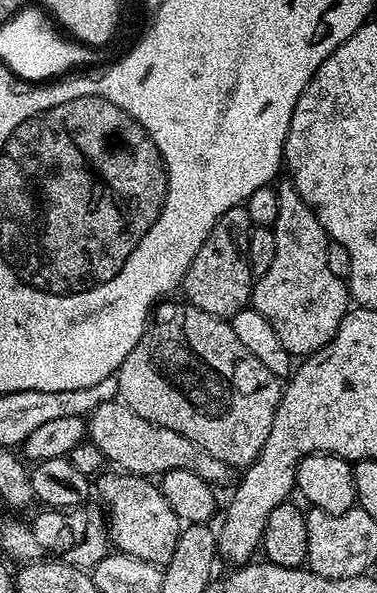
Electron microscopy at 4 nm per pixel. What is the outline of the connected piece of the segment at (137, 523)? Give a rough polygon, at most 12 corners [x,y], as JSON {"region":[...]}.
{"region":[[97,477],[111,545],[165,566],[180,521],[161,487]]}

